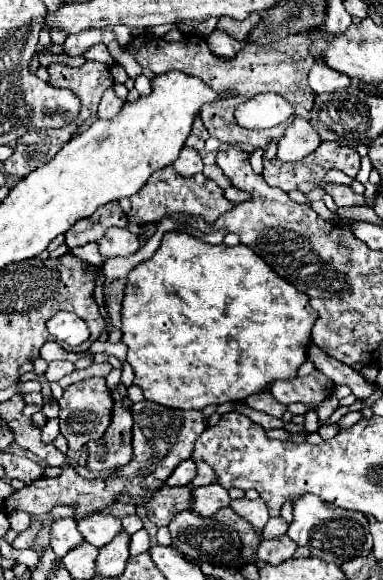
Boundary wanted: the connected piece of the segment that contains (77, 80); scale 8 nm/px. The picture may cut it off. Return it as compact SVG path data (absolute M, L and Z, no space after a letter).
M85 61L85 65L81 67L51 63L47 71L51 75L49 85L53 83L55 87L71 89L81 99L81 121L77 121L77 125L81 125L87 117L91 117L91 113L93 115L97 113L97 105L101 101L103 91L113 85L109 67L95 61Z

